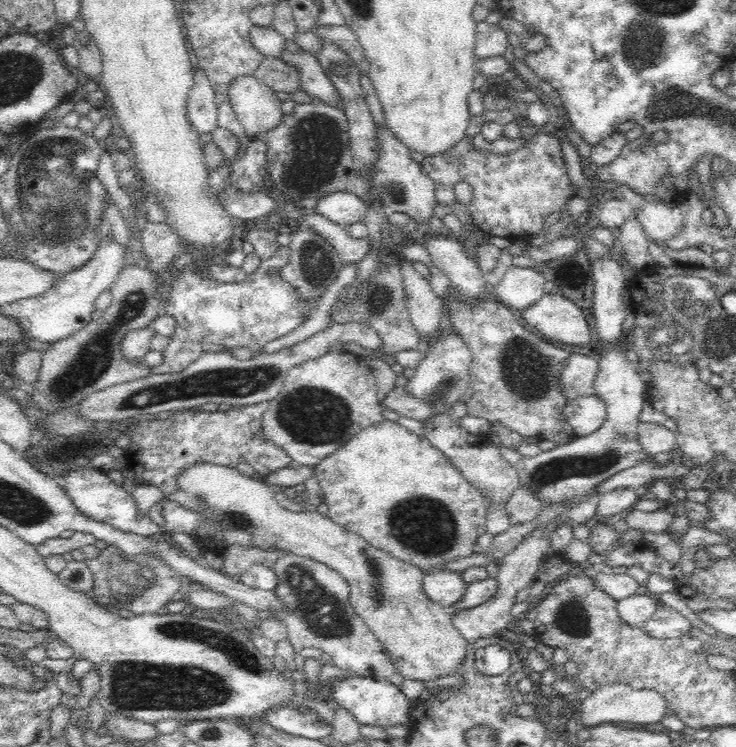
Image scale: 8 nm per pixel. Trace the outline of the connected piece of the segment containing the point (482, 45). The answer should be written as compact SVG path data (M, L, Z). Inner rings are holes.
M485 21L477 23L473 53L478 59L508 55L511 45L508 44L507 34L508 30L499 27L498 23L496 25Z

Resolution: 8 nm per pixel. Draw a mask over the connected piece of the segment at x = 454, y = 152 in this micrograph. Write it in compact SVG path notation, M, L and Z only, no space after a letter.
M527 130L522 136L524 146L507 154L479 151L472 145L472 137L465 136L453 149L424 157L422 169L434 183L435 200L451 207L454 184L467 182L473 192L467 209L478 230L486 235L513 241L526 240L546 231L545 219L562 210L572 194L560 147L565 138L562 134L532 134Z

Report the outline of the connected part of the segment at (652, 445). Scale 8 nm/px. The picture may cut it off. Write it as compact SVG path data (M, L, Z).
M653 418L643 419L637 427L637 438L640 447L646 455L654 458L660 453L668 453L676 445L676 436L670 428L664 427L660 422L655 422Z

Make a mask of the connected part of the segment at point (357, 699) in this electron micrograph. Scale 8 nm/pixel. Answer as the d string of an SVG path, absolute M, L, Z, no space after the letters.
M354 674L342 676L326 692L331 691L336 706L348 710L360 724L368 724L368 726L387 728L396 724L408 724L411 710L414 709L399 686L388 681L376 680L372 676L360 677Z

